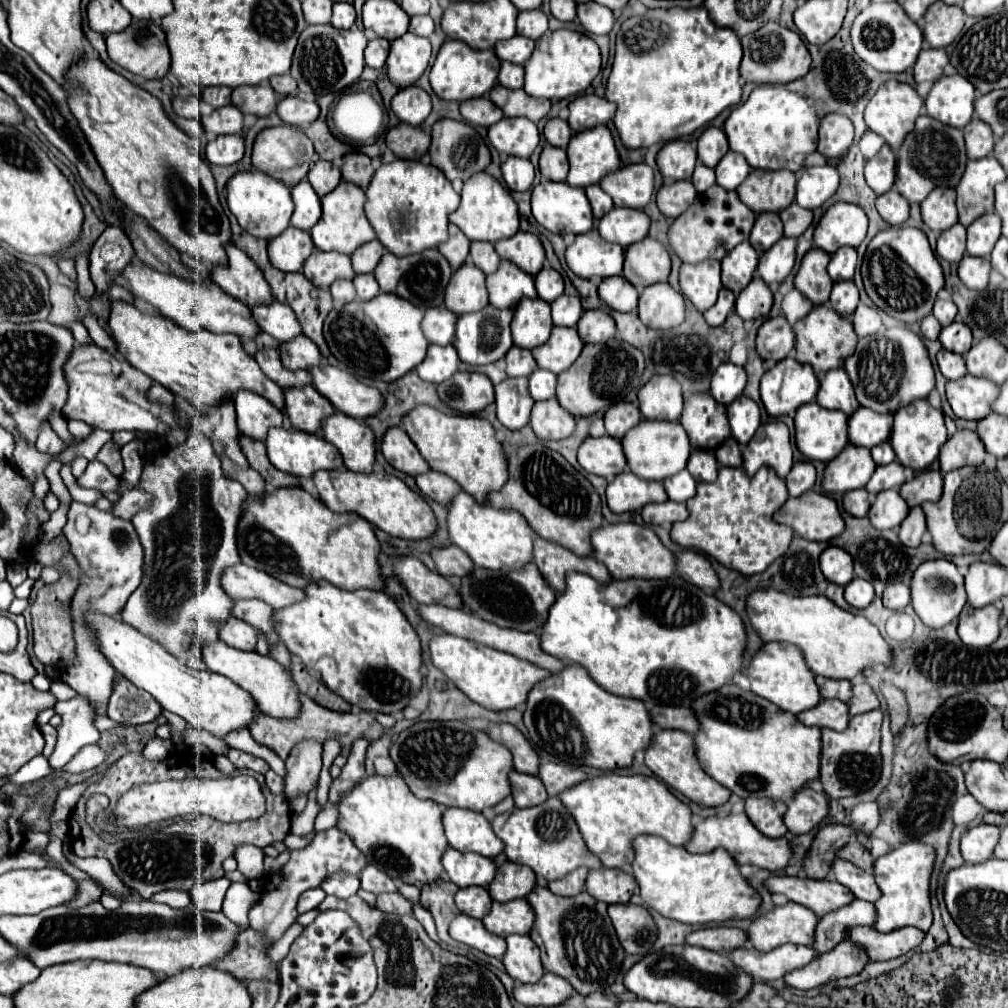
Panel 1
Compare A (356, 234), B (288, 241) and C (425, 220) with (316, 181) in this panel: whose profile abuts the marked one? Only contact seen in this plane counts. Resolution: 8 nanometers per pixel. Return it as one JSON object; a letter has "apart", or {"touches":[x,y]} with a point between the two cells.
{"A":{"touches":[332,189]},"B":"apart","C":"apart"}

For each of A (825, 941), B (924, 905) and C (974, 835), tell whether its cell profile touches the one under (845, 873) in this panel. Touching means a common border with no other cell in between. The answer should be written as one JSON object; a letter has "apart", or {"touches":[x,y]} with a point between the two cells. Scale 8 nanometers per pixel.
{"A":{"touches":[864,900]},"B":{"touches":[877,887]},"C":"apart"}

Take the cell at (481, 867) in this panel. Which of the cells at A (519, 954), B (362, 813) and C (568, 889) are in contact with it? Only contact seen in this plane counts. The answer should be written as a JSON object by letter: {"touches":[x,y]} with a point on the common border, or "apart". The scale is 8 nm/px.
{"A":"apart","B":{"touches":[441,861]},"C":"apart"}

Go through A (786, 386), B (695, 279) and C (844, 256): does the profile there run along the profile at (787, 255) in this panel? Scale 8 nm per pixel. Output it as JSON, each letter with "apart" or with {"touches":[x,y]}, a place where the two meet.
{"A":"apart","B":"apart","C":"apart"}

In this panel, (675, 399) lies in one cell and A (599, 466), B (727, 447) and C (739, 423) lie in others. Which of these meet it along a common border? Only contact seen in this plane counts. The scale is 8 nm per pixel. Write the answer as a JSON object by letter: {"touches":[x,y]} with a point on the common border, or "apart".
{"A":"apart","B":"apart","C":"apart"}

